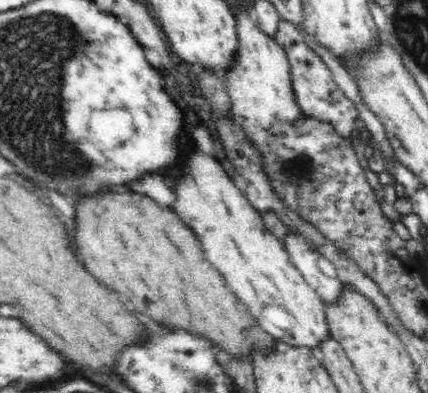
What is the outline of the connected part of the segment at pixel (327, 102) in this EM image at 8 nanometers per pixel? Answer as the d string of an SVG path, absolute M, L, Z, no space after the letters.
M281 19L275 33L275 40L282 46L286 57L290 62L292 87L294 98L304 115L316 120L330 122L342 138L348 138L352 131L356 130L356 119L359 118L358 108L342 91L334 81L330 68L322 61L322 58L311 48L303 38L302 32L292 22Z

